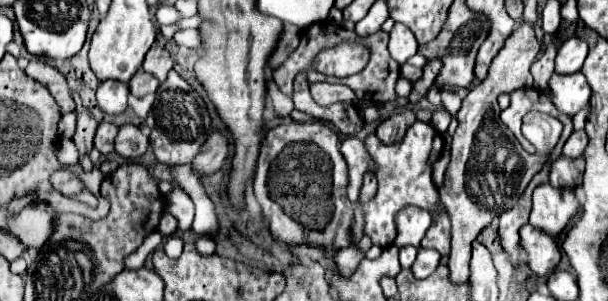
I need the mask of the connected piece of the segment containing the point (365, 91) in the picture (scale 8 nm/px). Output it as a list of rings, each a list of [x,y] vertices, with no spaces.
[[[379,30],[375,34],[365,36],[365,42],[371,46],[371,60],[365,70],[347,78],[323,76],[319,72],[309,72],[309,84],[315,82],[335,82],[349,86],[359,100],[367,100],[371,104],[383,104],[395,98],[395,82],[399,78],[399,64],[389,56],[387,42],[389,34]]]

